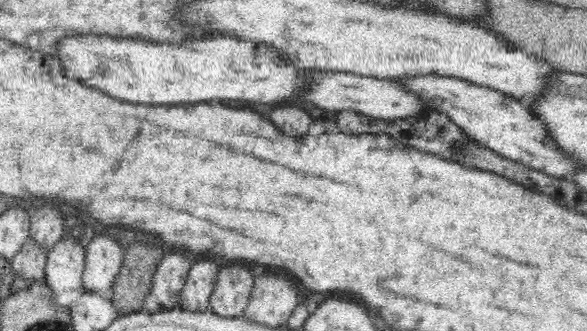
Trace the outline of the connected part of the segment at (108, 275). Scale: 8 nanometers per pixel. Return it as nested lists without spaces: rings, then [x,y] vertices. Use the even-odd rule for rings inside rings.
[[[109,233],[97,235],[87,245],[83,288],[96,294],[110,294],[125,259],[123,245]]]

